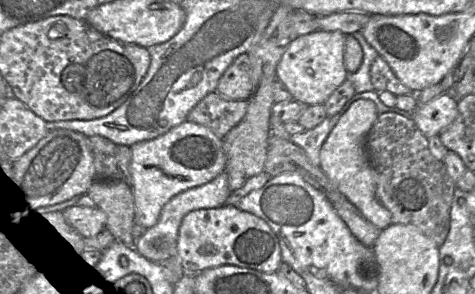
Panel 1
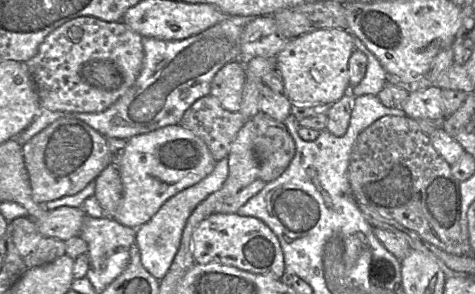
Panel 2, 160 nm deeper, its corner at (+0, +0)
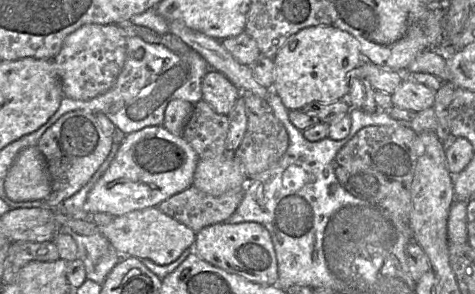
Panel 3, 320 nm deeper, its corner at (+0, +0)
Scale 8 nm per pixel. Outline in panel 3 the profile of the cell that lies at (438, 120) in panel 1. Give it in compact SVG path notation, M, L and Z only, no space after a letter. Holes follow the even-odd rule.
M403 79L391 98L393 106L419 112L434 108L435 92L424 84Z

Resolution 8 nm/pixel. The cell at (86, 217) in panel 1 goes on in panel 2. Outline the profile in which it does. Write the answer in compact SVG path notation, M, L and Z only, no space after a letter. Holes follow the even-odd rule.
M62 206L46 211L42 218L34 222L42 235L65 242L79 235L85 216L82 208Z

